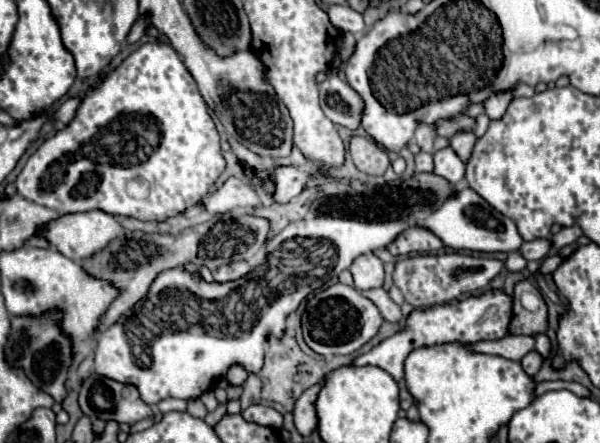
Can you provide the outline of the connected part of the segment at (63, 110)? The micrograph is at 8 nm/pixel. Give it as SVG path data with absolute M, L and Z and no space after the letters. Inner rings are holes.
M69 99L69 101L65 101L61 107L59 107L59 111L55 113L55 117L57 119L61 119L63 123L69 123L71 119L73 119L73 115L75 115L75 109L77 109L77 105L81 103L81 99Z

